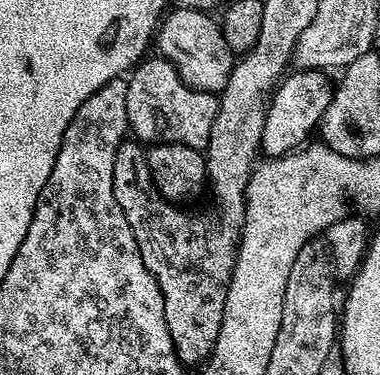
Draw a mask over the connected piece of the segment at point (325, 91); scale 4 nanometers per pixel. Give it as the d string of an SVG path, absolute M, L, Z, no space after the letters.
M300 69L280 80L267 102L265 127L261 135L261 149L268 158L278 159L296 152L308 140L306 137L320 128L333 92L332 82L323 77L326 76L318 69Z

